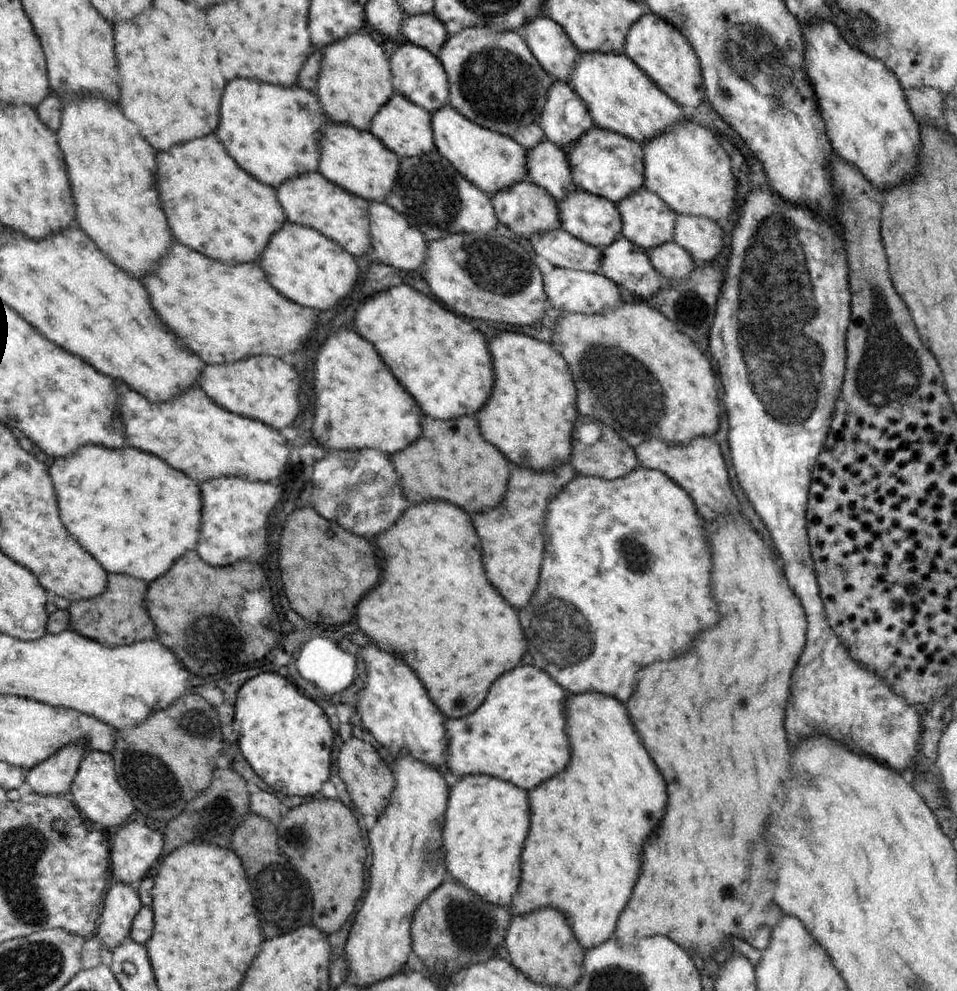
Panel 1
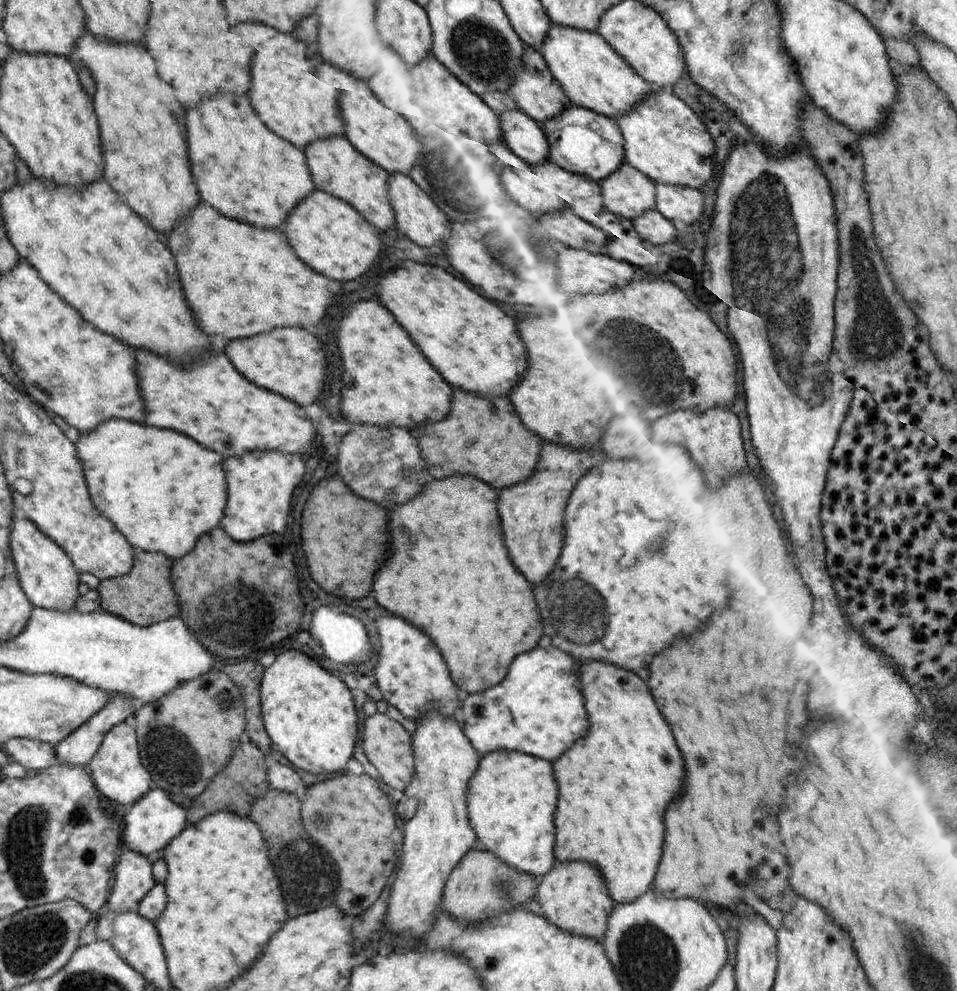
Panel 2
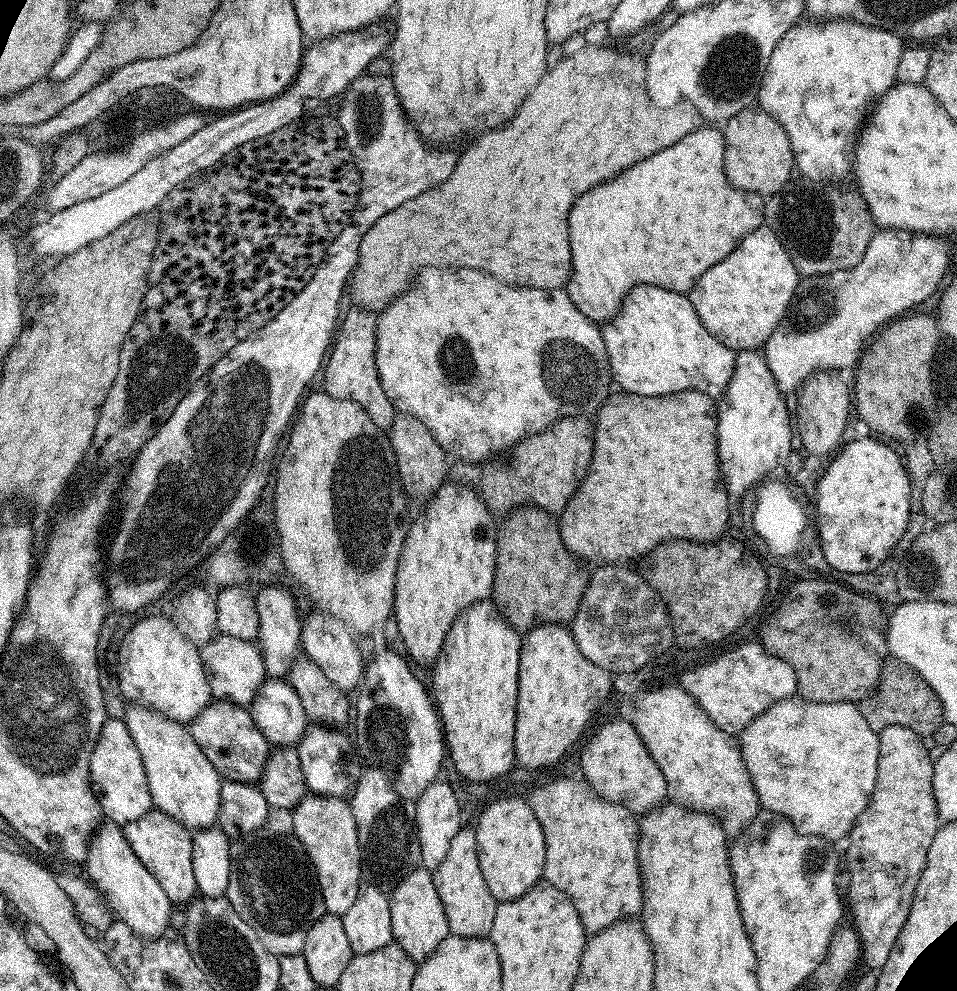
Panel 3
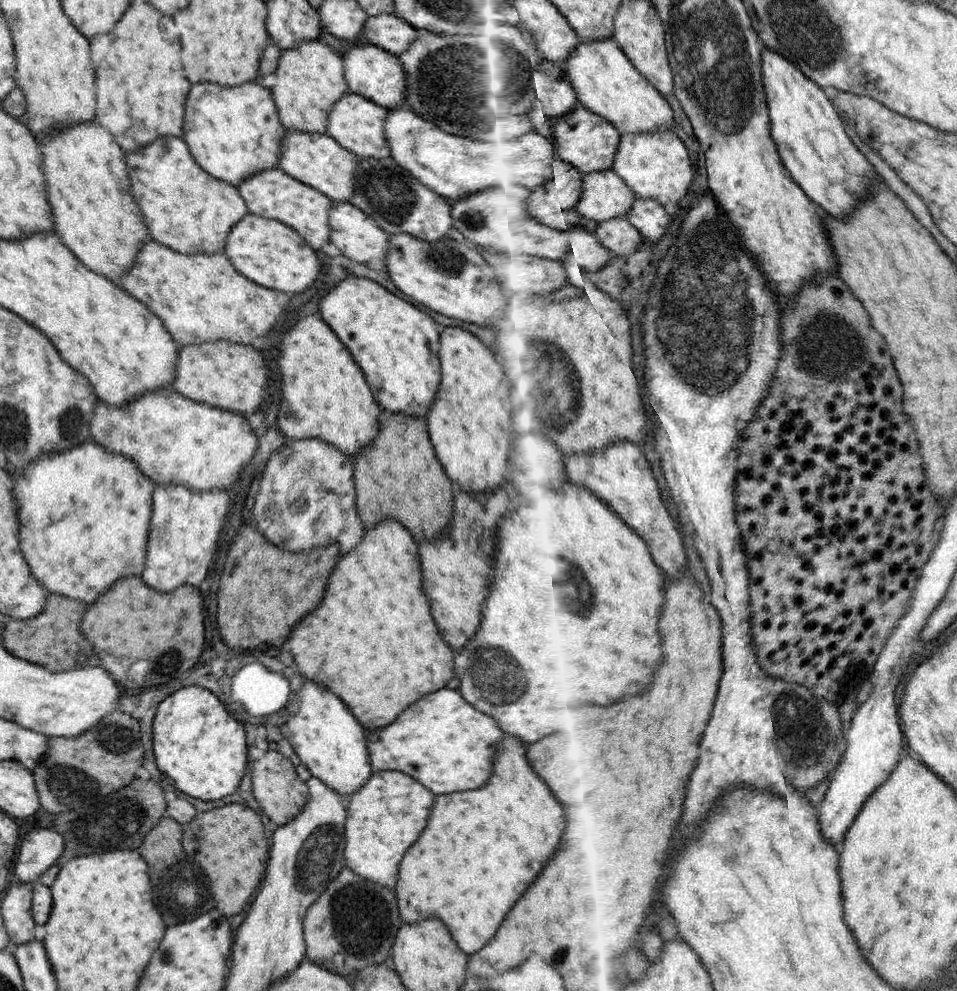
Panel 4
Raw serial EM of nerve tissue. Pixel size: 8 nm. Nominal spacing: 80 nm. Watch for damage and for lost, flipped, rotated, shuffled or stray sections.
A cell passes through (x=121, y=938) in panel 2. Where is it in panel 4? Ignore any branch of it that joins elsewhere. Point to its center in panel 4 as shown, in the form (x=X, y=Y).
(x=40, y=977)

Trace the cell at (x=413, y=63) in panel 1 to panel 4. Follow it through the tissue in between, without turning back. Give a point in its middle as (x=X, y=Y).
(x=373, y=73)

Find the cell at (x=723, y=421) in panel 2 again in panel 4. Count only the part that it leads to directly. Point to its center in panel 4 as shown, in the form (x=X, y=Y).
(x=624, y=481)

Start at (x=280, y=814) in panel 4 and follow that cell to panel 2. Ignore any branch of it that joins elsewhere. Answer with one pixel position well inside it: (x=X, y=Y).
(x=391, y=749)

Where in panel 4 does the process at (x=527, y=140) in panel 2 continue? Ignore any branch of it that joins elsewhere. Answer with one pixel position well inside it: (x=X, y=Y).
(x=529, y=160)

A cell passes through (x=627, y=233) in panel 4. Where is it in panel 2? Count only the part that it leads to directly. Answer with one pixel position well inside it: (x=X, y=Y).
(x=654, y=228)

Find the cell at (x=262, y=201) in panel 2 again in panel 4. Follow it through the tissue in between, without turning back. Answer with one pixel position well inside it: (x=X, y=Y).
(x=185, y=207)

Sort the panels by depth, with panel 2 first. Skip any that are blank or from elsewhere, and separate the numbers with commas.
2, 1, 3, 4

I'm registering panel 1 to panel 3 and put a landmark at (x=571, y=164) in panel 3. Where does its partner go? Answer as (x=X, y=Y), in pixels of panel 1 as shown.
(x=698, y=833)

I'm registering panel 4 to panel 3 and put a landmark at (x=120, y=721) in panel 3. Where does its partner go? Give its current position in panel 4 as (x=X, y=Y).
(x=662, y=90)

